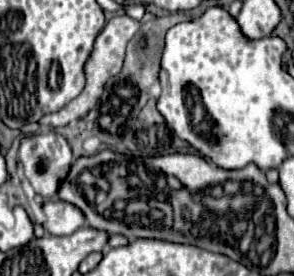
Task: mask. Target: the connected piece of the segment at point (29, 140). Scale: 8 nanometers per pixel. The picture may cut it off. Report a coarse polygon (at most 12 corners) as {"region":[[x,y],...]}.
{"region":[[57,134],[21,138],[19,162],[37,194],[55,198],[73,162]]}

